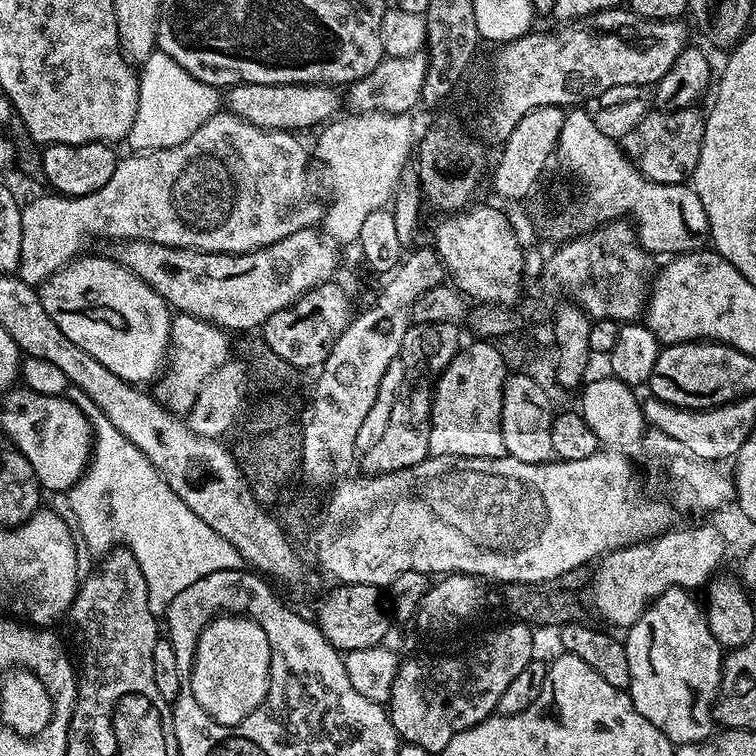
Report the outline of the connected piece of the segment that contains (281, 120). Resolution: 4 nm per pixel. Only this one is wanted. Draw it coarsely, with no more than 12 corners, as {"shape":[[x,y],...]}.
{"shape":[[234,84],[226,108],[300,134],[341,111],[326,84]]}

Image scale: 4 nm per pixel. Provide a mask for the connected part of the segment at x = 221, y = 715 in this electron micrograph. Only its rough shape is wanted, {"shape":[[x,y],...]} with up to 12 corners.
{"shape":[[243,614],[200,632],[191,692],[220,725],[268,693],[266,632]]}

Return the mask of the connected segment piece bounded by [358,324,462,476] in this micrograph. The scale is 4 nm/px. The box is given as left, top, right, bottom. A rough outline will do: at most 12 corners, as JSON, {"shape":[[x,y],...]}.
{"shape":[[412,324],[402,386],[382,438],[358,460],[365,476],[430,455],[436,380],[460,351],[447,324]]}

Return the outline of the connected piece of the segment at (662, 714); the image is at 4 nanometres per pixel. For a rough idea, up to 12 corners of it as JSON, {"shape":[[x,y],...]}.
{"shape":[[687,588],[627,629],[626,689],[673,746],[714,732],[722,649]]}

